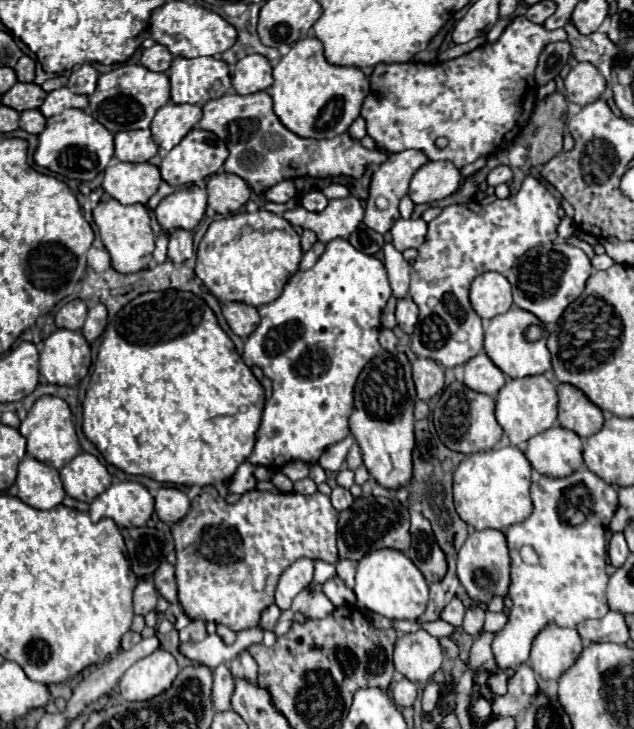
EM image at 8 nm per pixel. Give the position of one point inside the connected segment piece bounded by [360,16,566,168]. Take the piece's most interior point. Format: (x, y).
(480, 102)

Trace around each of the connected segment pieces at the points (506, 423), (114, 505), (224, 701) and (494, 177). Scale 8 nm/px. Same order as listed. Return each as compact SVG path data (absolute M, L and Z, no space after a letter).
M544 376L508 378L496 398L496 420L514 446L548 430L556 422L556 414L558 414L556 388Z
M124 480L124 482L116 482L112 484L108 490L104 490L100 496L94 498L94 502L90 504L90 518L92 522L98 522L100 518L112 518L120 528L132 528L132 526L144 526L150 516L154 512L154 498L148 492L146 486L142 486L140 482L134 480Z
M220 664L214 670L214 686L212 686L212 700L216 710L230 710L230 698L234 694L234 678L226 664Z
M496 166L490 174L488 174L488 186L498 186L502 182L510 182L512 180L512 170L508 166Z

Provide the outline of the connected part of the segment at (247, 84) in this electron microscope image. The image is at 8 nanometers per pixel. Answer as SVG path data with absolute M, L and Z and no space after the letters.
M250 54L238 60L232 86L238 94L254 94L272 86L272 66L262 54Z

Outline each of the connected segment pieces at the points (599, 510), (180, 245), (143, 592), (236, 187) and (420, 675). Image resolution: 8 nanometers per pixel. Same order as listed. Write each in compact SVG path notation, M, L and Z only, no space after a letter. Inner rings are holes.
M580 468L570 476L564 478L550 478L542 476L530 488L534 512L520 524L512 524L506 530L510 558L512 558L512 584L508 596L512 598L514 606L508 610L506 626L494 634L492 654L500 670L512 670L524 664L530 656L530 646L536 634L550 622L558 626L574 628L576 624L588 618L602 618L610 608L606 604L606 528L618 510L618 494L612 486L608 486L602 478L592 474L588 468ZM532 546L540 560L538 564L524 564L520 558L520 548Z
M172 230L170 234L170 244L168 244L168 260L174 264L182 264L184 260L194 256L194 246L192 246L192 232L188 230Z
M140 578L134 588L134 612L146 616L150 610L156 608L156 598L158 590L154 588L154 584L146 578Z
M228 172L212 174L206 182L206 188L208 188L208 206L222 216L236 214L250 198L248 184L240 176Z
M422 628L404 634L396 640L394 666L412 682L428 682L442 666L442 648L438 638Z

